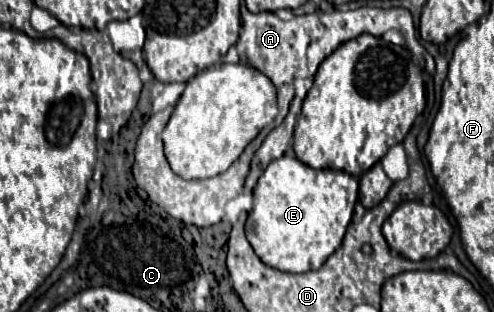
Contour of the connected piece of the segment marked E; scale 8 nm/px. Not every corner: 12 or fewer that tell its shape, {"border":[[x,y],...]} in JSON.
{"border":[[293,154],[253,188],[245,234],[283,272],[343,242],[359,182]]}

